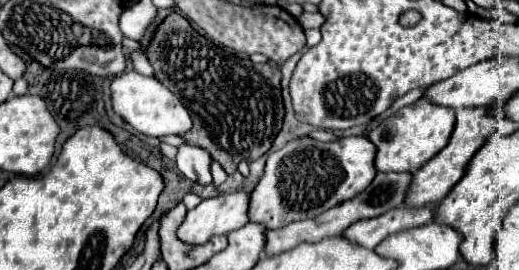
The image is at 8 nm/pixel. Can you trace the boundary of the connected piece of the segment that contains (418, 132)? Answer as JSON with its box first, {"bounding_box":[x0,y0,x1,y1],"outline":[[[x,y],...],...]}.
{"bounding_box":[368,99,454,173],"outline":[[[418,99],[416,103],[400,109],[396,115],[388,117],[380,127],[376,127],[368,139],[376,145],[374,167],[378,173],[414,173],[424,163],[428,163],[436,153],[444,149],[450,141],[454,129],[454,109],[438,107],[428,103],[426,99]]]}

